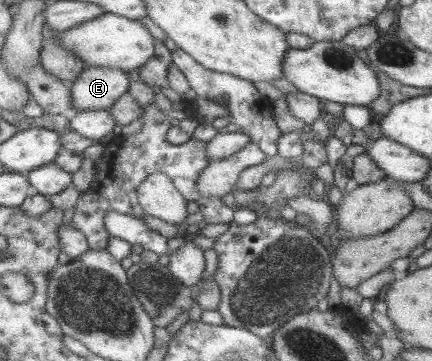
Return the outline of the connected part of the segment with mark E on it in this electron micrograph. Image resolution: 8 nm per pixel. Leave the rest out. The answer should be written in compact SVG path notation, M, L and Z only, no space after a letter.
M88 67L72 86L76 113L111 109L128 93L131 83L126 69Z

